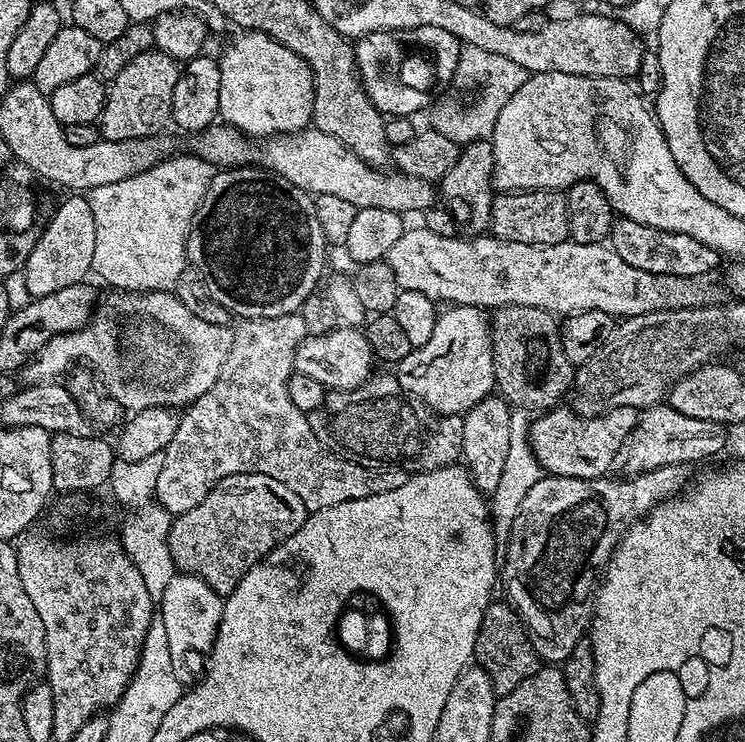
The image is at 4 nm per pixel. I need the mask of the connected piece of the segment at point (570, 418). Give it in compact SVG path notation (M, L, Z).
M555 406L537 416L531 421L528 442L543 471L550 476L598 480L607 477L612 463L617 463L636 428L638 412L635 408L609 408L599 416L585 418L571 407Z

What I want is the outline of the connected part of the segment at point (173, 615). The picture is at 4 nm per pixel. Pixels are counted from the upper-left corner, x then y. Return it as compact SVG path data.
M177 574L170 578L170 586L158 598L158 623L166 626L166 643L170 646L170 658L177 666L183 665L183 660L191 652L207 653L212 647L216 631L224 609L223 599L202 582L197 576Z

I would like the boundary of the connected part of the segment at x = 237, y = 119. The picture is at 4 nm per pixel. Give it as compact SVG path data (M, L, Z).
M251 30L241 31L240 36L236 36L224 48L224 53L219 53L220 73L222 74L222 90L218 90L218 106L220 107L219 119L225 124L232 125L233 128L243 132L249 138L267 138L270 136L278 136L289 132L299 132L300 129L309 127L312 124L312 99L314 98L314 82L312 81L312 71L310 66L298 54L294 54L294 50L290 50L286 46L282 46L282 42L278 42L274 38L270 38L261 32Z

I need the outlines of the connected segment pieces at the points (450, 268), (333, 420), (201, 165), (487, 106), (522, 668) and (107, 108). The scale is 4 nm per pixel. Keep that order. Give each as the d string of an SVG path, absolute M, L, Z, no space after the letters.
M417 226L417 228L409 227L402 234L402 238L398 238L398 242L394 242L394 246L390 246L390 250L388 251L386 262L390 266L390 270L394 270L394 278L398 282L398 286L402 290L418 290L418 294L426 294L426 298L430 298L431 300L437 302L447 302L449 305L455 306L458 304L469 304L471 308L479 308L481 310L495 310L501 308L502 306L506 306L507 304L513 304L514 306L534 306L535 308L541 308L542 310L546 310L547 312L552 313L553 316L557 318L567 318L569 316L573 316L574 314L578 314L579 312L605 312L606 314L610 314L613 318L627 318L630 316L637 316L638 314L646 314L647 312L657 312L658 310L678 310L679 308L702 308L706 304L719 304L721 301L725 299L726 292L723 287L720 288L716 284L711 284L711 279L705 278L703 276L667 276L666 274L650 274L646 270L638 270L634 266L630 266L630 262L622 262L622 258L618 258L618 254L611 248L607 243L602 244L579 244L578 242L574 242L573 240L563 240L562 242L558 242L557 244L527 244L526 242L506 242L505 240L499 240L496 236L491 234L476 234L471 238L464 238L468 240L459 240L459 235L453 234L451 236L443 236L442 234L431 232L428 228L423 226Z
M373 374L362 386L350 392L329 391L324 398L324 407L308 416L316 437L329 450L335 450L348 458L359 458L364 462L377 460L380 466L404 468L409 474L429 472L457 463L462 456L463 415L442 416L425 406L416 396L409 396L396 381L395 375Z
M187 154L188 156L169 155L167 158L154 165L150 170L142 174L134 174L134 178L122 178L122 182L110 182L110 186L94 186L94 190L86 193L90 202L90 210L94 213L94 262L92 272L100 275L112 290L123 290L126 292L166 292L175 289L178 278L186 271L186 253L188 251L188 231L190 222L210 186L210 182L216 177L217 167L206 162L201 156Z
M469 44L461 45L455 81L484 82L482 98L476 99L474 104L468 105L467 108L456 100L444 100L440 103L437 101L430 110L431 129L443 134L459 146L474 140L491 139L494 124L502 107L506 106L506 102L521 89L529 75L524 67L511 61L510 58L503 57L502 54L491 53L490 50L479 49L478 46Z
M493 602L482 614L482 626L478 626L474 660L479 667L486 670L497 697L510 694L510 690L514 690L518 682L526 682L526 678L530 678L530 674L534 674L542 666L540 655L534 650L520 615L507 602Z
M155 50L140 53L127 62L107 85L104 109L98 121L101 137L106 140L129 140L163 133L163 128L169 127L172 119L174 86L180 77L180 69L178 61Z

